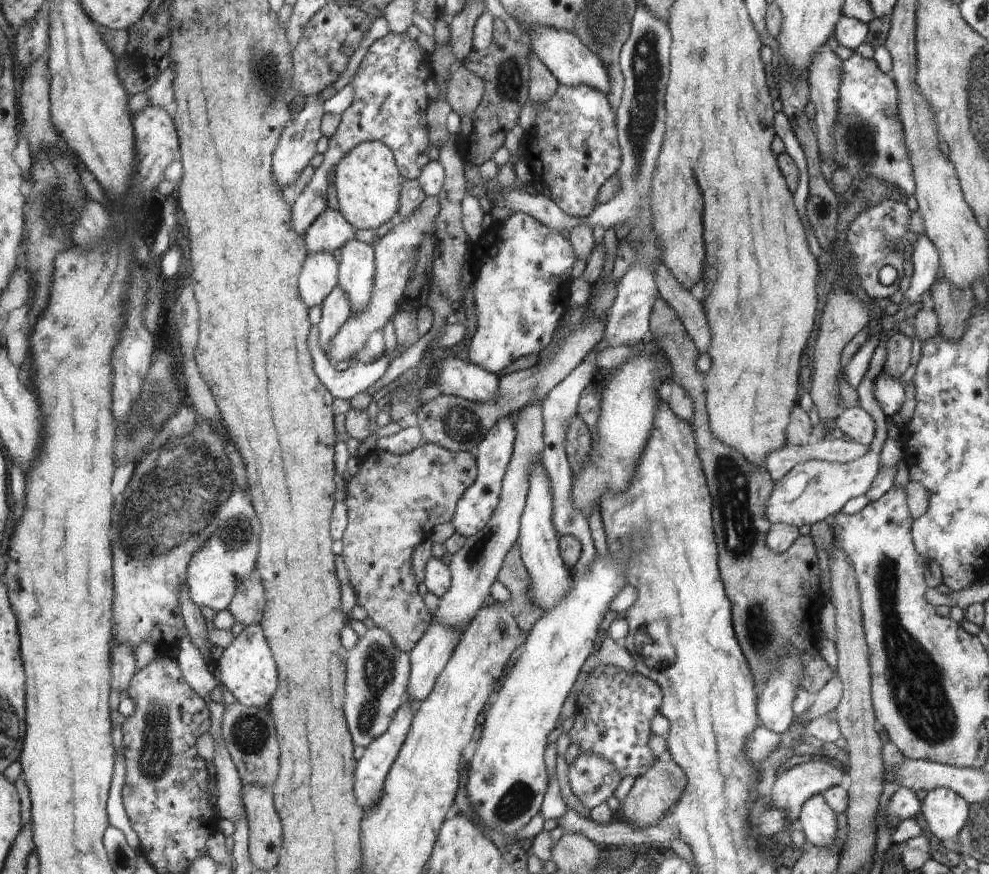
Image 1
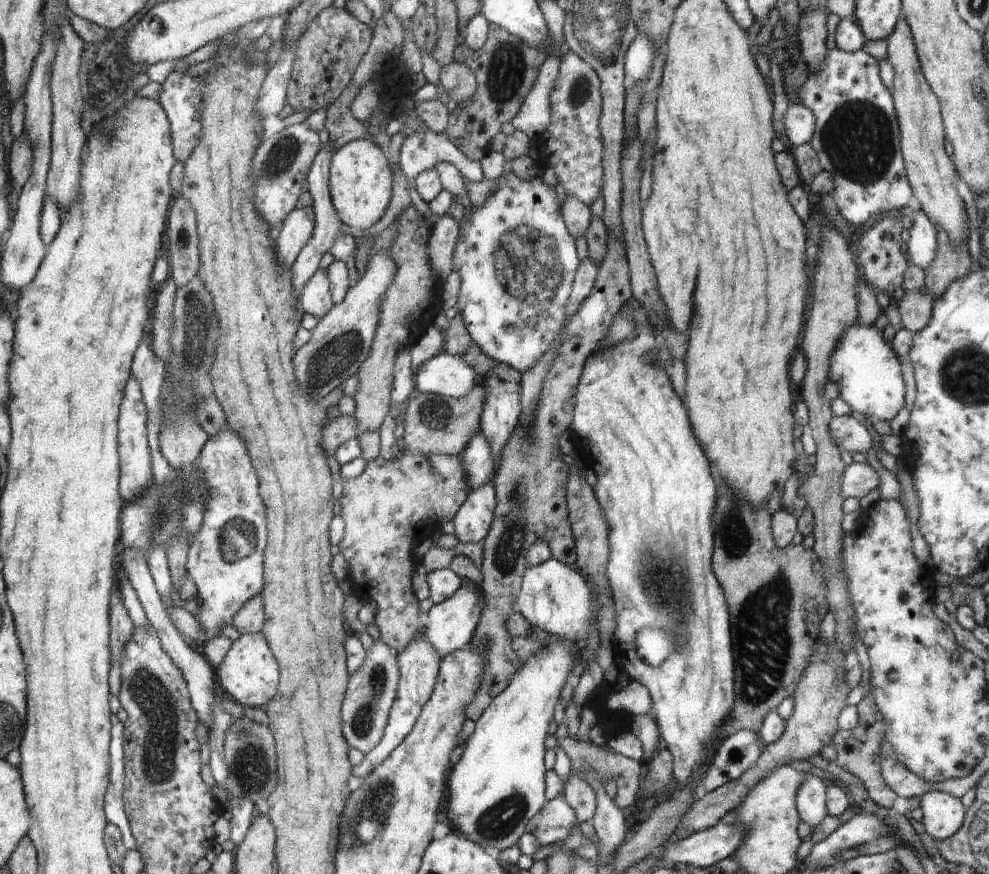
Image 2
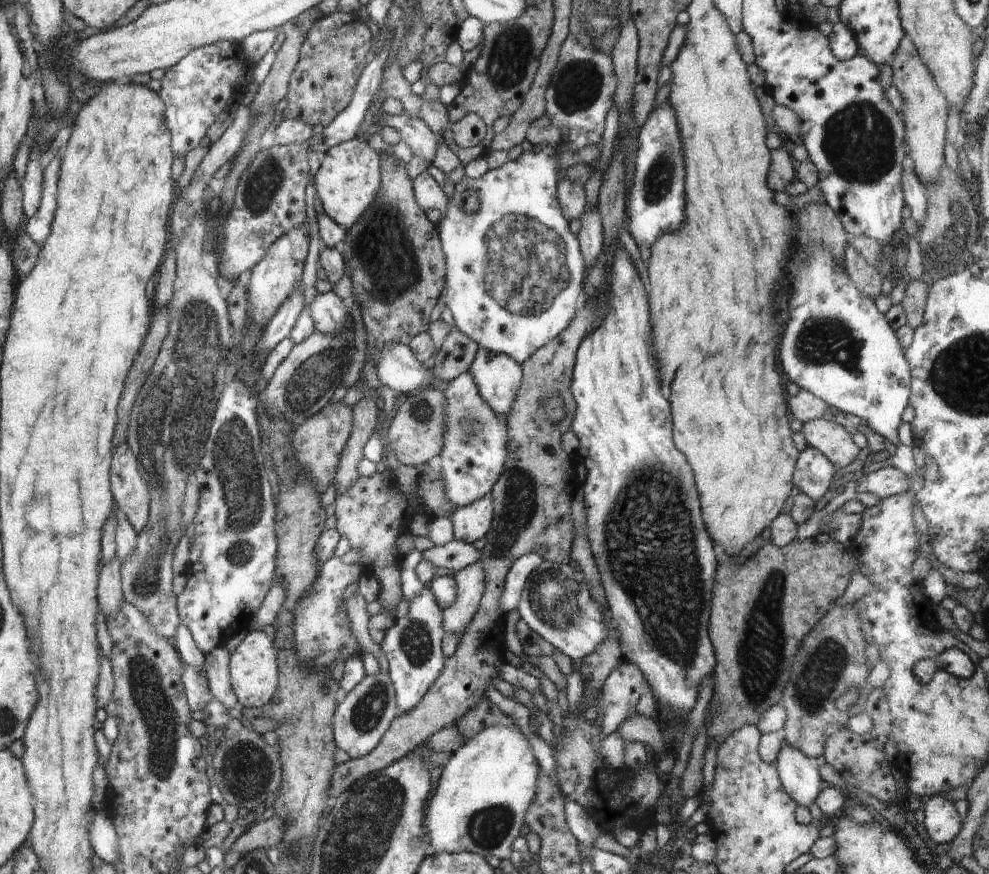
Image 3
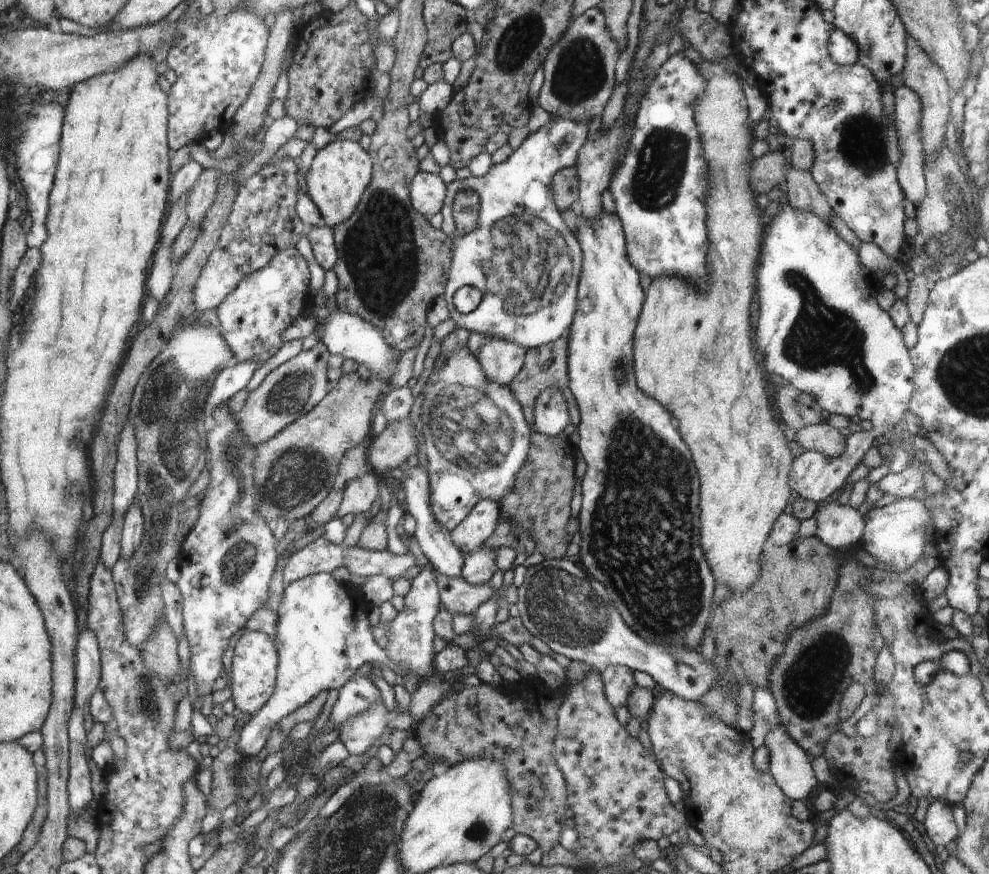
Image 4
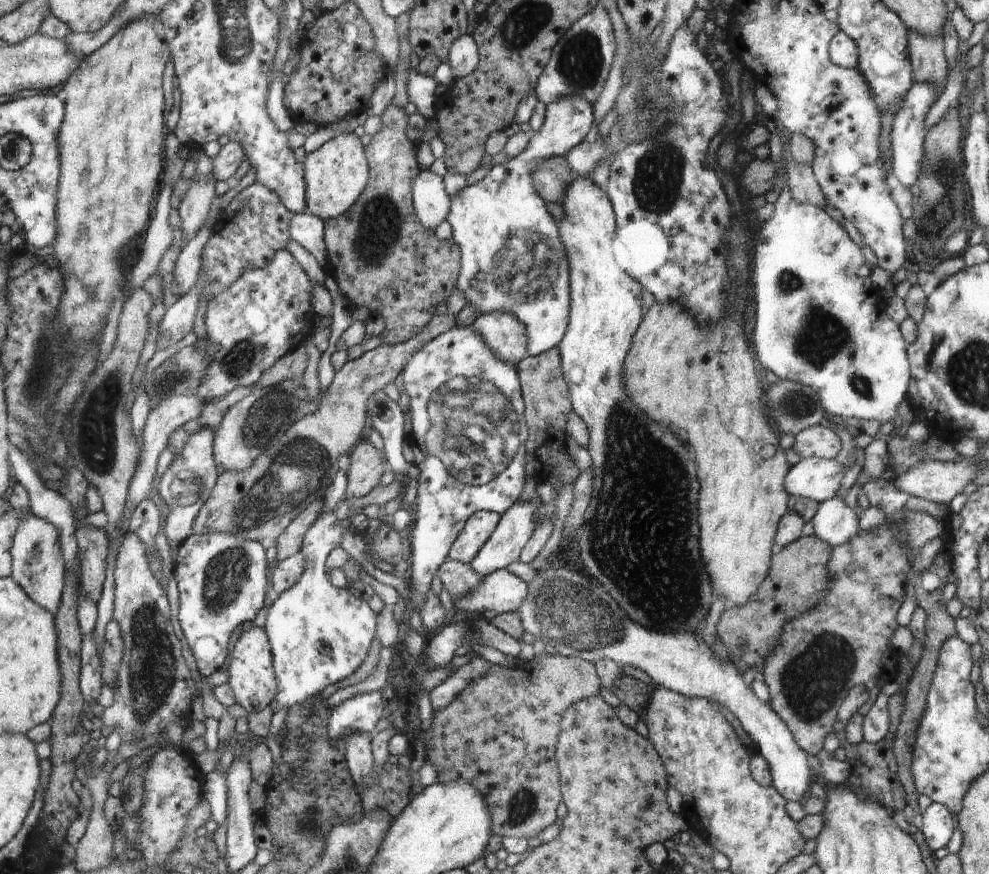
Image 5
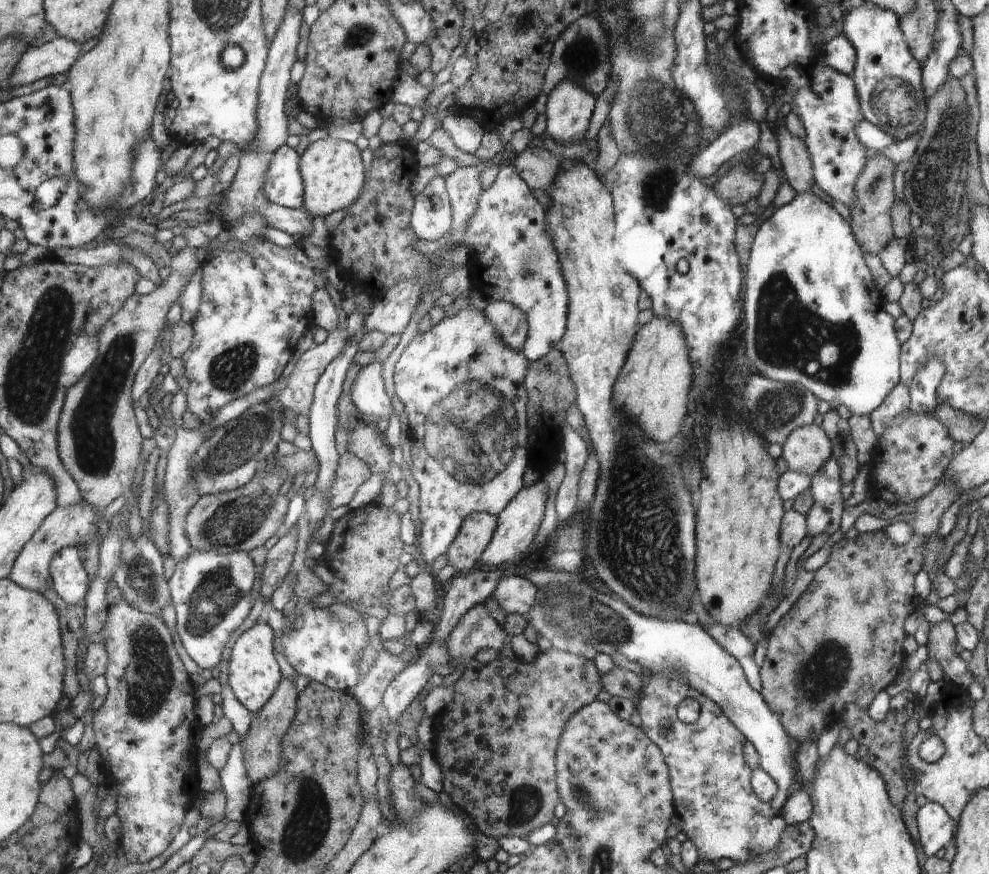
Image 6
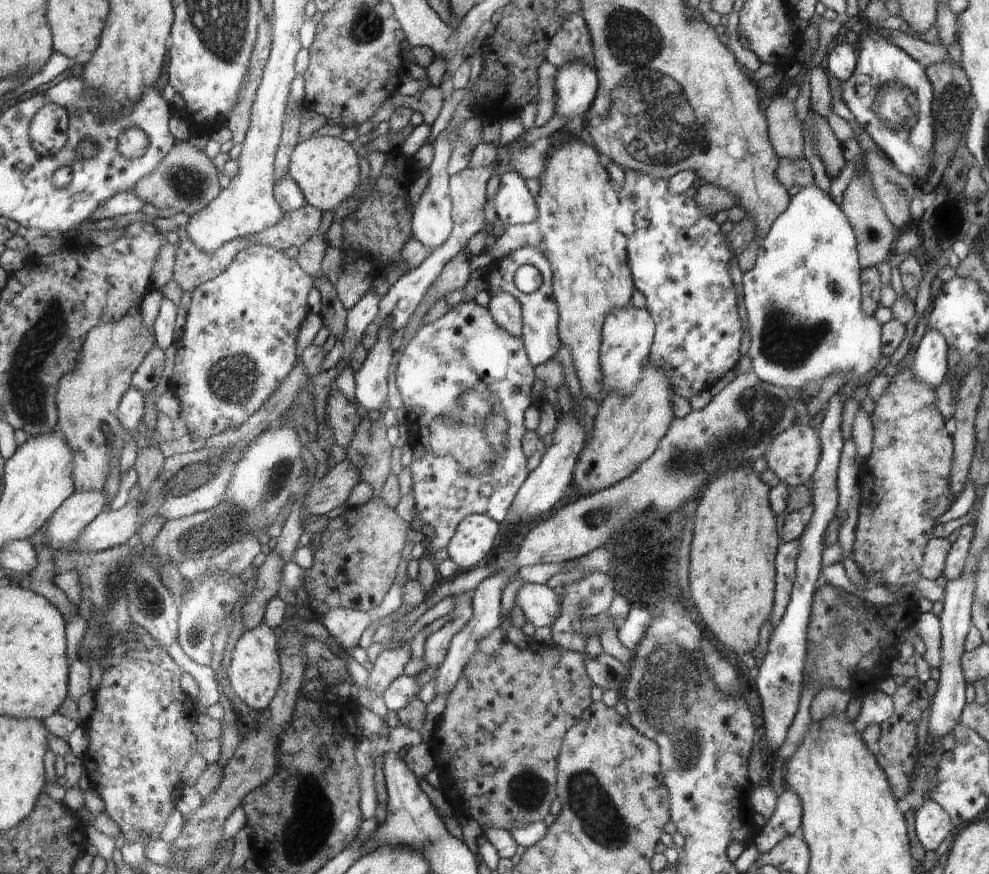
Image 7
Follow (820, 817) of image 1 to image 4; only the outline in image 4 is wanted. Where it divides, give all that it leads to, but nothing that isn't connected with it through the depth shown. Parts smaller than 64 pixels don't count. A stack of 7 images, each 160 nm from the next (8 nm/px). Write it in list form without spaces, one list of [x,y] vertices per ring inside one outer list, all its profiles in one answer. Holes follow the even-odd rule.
[[[781,724],[766,735],[764,745],[772,752],[769,773],[784,793],[794,800],[806,800],[818,786],[812,770],[812,757]]]

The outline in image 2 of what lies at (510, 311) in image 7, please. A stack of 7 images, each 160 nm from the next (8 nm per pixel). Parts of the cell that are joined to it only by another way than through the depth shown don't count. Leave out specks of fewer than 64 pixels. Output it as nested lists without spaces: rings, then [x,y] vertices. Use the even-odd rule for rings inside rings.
[[[499,363],[488,374],[481,378],[485,388],[485,401],[480,417],[480,432],[491,444],[491,455],[495,460],[495,472],[499,465],[500,453],[504,450],[506,441],[509,440],[513,430],[517,428],[522,420],[521,394],[522,372],[506,363]]]

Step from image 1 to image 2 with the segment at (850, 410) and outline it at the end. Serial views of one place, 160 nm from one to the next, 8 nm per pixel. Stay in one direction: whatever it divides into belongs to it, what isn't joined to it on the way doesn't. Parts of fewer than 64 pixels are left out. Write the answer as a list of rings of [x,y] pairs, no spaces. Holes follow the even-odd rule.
[[[851,415],[833,416],[828,423],[832,440],[840,450],[868,453],[872,449],[872,438],[866,427]]]

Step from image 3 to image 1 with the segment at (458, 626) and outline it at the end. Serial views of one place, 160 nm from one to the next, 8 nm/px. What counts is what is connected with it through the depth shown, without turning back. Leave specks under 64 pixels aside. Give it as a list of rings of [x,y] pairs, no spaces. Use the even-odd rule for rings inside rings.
[[[434,621],[417,646],[410,652],[412,674],[406,699],[415,704],[422,702],[434,686],[438,675],[450,660],[463,630],[460,627],[446,626]]]

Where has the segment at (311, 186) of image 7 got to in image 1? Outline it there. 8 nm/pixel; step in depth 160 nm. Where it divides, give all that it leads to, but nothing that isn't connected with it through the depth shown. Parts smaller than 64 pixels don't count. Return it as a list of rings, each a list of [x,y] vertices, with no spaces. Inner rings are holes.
[[[380,141],[361,142],[338,161],[334,171],[334,180],[339,202],[340,214],[356,230],[378,228],[388,218],[392,219],[398,210],[400,200],[400,168],[396,168],[396,159],[392,150]]]

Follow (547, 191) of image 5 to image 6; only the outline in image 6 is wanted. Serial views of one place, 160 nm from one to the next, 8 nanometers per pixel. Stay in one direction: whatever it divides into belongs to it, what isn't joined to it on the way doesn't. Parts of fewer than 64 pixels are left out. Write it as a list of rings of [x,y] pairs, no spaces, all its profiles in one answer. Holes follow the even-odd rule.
[[[528,146],[515,157],[513,166],[532,191],[546,192],[561,170],[561,161],[544,147]]]

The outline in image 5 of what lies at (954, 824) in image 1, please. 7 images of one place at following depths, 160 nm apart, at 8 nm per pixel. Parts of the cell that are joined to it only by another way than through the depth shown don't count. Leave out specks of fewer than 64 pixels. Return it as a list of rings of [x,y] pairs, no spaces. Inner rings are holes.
[[[931,803],[922,815],[920,830],[933,854],[944,848],[954,832],[954,818],[950,809],[942,803]]]

